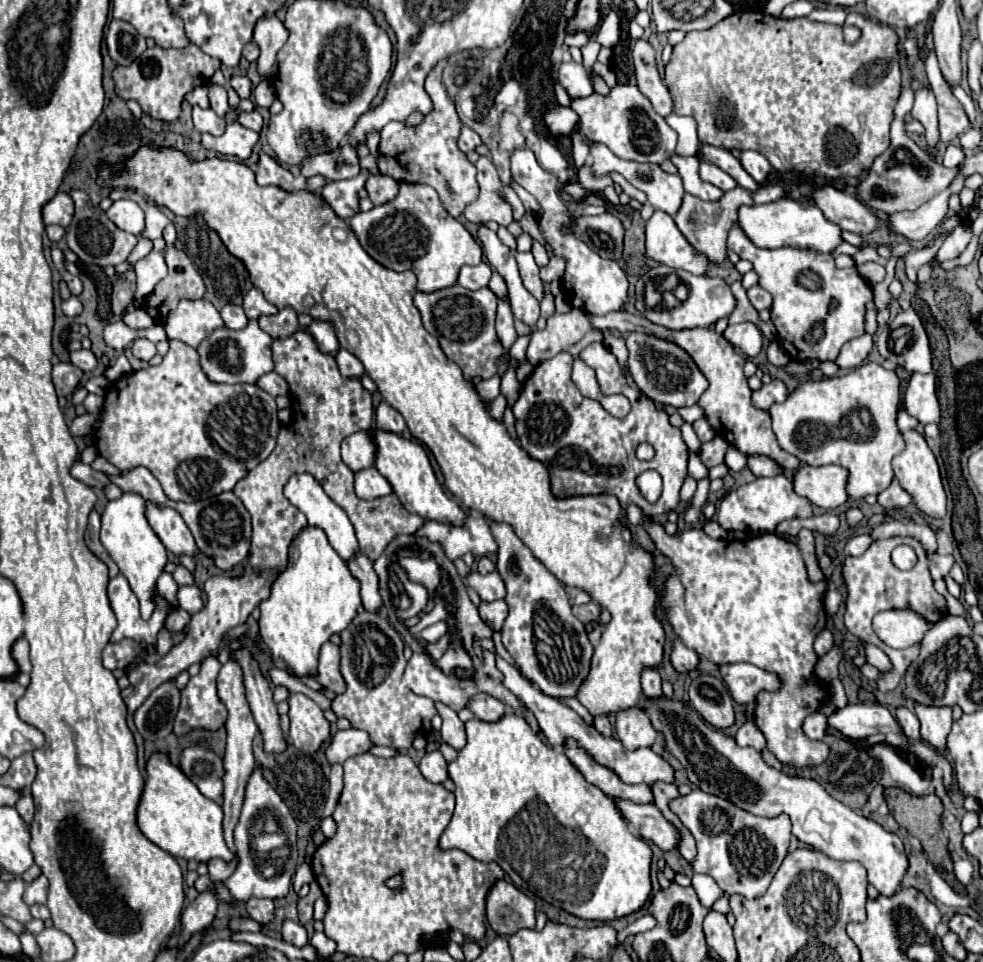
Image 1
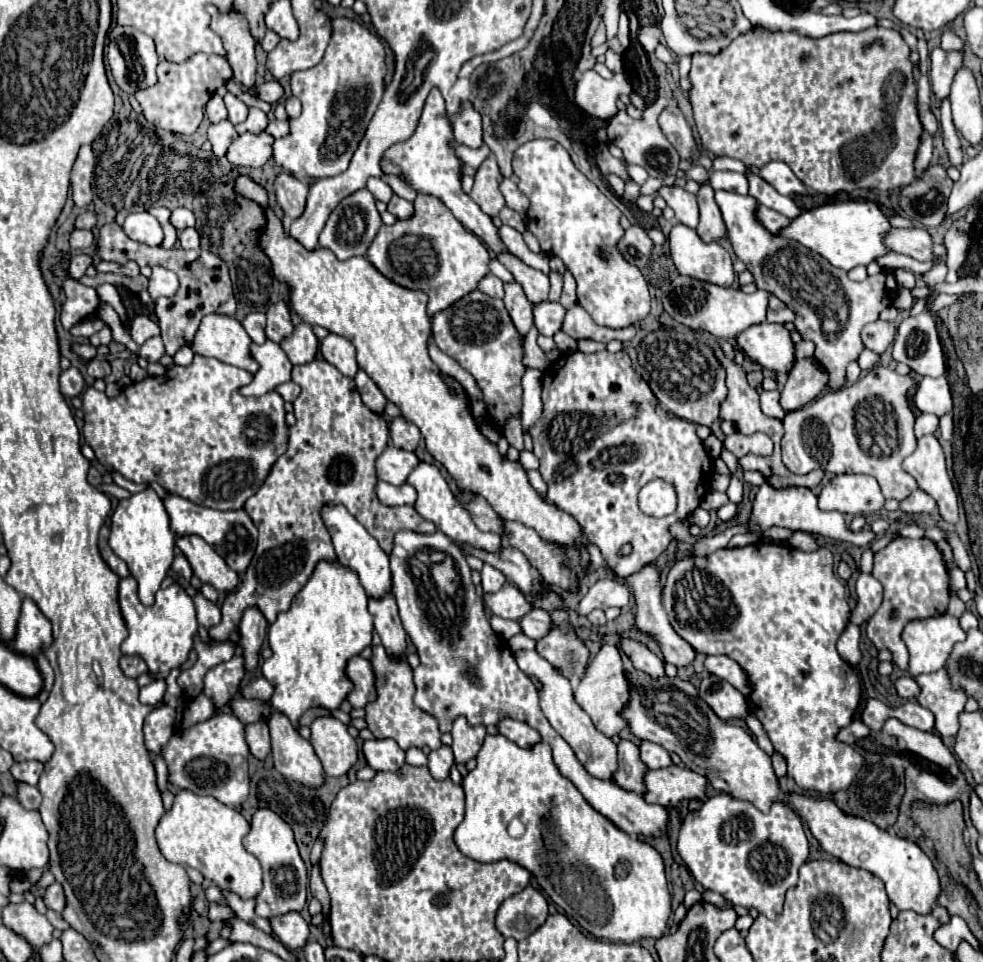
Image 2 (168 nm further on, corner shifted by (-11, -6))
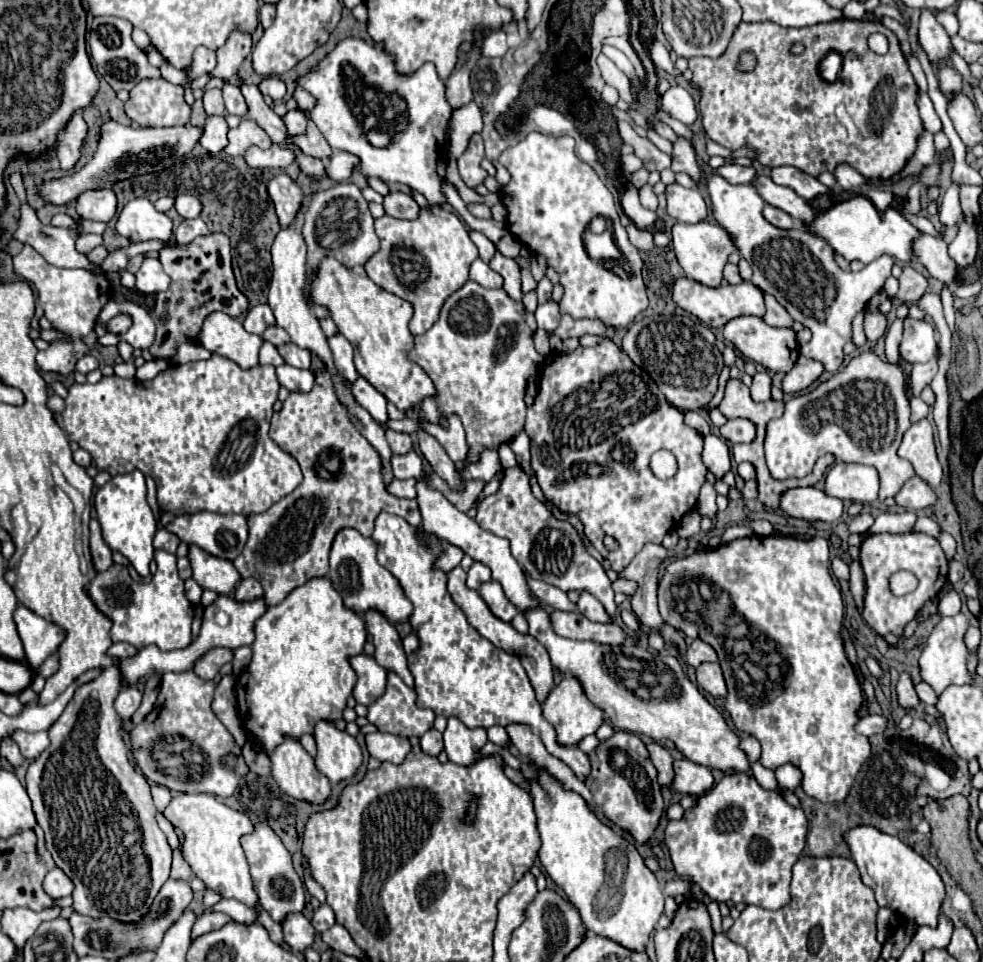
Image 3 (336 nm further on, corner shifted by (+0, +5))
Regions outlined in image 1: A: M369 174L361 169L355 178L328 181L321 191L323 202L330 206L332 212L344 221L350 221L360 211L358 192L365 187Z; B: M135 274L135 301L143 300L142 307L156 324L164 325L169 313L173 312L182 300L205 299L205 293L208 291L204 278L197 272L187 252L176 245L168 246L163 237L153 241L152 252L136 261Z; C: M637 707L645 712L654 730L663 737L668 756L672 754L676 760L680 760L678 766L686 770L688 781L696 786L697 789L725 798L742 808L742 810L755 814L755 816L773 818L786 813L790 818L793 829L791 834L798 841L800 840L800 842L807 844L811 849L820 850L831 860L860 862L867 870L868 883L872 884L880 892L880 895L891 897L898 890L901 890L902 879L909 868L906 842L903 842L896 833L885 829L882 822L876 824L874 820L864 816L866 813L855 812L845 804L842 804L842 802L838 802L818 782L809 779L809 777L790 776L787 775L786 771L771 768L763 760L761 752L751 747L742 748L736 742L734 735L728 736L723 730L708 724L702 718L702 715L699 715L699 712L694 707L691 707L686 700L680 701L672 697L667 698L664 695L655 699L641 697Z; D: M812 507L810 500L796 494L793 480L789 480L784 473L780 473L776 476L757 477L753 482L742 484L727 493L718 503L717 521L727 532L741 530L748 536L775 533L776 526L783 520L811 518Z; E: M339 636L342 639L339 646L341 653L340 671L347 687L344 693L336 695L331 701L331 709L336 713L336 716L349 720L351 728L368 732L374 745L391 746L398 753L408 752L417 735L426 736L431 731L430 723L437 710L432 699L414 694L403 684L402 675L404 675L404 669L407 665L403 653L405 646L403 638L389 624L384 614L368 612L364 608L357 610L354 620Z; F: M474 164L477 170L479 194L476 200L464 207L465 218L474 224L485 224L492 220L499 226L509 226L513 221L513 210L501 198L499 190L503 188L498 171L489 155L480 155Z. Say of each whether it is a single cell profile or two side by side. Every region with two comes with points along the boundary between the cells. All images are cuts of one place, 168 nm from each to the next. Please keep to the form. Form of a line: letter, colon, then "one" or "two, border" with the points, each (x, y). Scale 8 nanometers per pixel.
A: one
B: two, border (167, 245), (162, 250), (167, 267), (166, 275), (143, 299)
C: one
D: one
E: one
F: one

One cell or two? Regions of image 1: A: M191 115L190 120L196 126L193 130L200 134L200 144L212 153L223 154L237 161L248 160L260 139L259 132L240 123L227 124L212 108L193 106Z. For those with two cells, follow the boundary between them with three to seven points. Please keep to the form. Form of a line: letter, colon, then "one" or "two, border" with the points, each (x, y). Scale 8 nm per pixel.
A: two, border (227, 124), (223, 132), (217, 136), (206, 132), (200, 134)

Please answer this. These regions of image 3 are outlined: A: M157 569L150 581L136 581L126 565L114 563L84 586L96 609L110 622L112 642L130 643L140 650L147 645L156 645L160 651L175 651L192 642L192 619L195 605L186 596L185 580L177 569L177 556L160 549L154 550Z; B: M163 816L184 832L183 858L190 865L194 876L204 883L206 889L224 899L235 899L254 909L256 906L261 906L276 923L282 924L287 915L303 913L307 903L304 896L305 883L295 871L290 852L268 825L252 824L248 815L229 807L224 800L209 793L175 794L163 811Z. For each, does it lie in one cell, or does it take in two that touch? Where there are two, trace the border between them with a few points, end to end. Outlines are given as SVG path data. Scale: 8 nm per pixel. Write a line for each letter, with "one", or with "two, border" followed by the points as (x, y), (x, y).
A: one
B: two, border (255, 824), (253, 831), (246, 834), (240, 840), (240, 843), (247, 860), (259, 905)

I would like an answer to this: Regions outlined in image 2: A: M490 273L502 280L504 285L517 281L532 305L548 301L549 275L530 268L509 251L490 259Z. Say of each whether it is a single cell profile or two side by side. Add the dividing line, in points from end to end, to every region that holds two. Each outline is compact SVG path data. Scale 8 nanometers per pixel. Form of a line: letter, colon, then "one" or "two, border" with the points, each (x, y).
A: two, border (496, 256), (506, 268), (514, 280)

